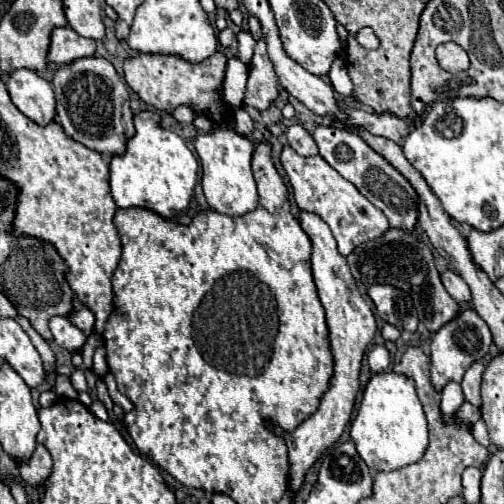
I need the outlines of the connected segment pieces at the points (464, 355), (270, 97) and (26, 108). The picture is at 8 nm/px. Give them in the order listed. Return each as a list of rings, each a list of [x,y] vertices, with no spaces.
[[[461,304],[457,316],[445,326],[441,326],[431,340],[431,382],[435,384],[435,388],[441,390],[449,380],[461,382],[461,376],[467,370],[467,366],[471,366],[471,362],[481,360],[489,352],[489,346],[491,346],[489,326],[473,310],[473,306]]]
[[[259,38],[255,44],[255,54],[251,58],[243,102],[263,112],[275,102],[275,98],[279,96],[279,90],[281,90],[281,82],[277,78],[273,62],[267,56],[265,38]]]
[[[15,70],[7,78],[7,90],[13,104],[33,122],[45,126],[55,118],[53,86],[35,70]]]

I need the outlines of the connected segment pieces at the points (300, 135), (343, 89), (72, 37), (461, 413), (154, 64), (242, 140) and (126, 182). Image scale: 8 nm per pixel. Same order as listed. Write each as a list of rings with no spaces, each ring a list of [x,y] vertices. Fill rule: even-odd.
[[[293,124],[287,128],[287,140],[289,140],[289,146],[301,156],[315,156],[319,152],[313,136],[299,124]]]
[[[333,60],[331,70],[329,70],[329,78],[331,78],[331,86],[335,88],[335,92],[339,92],[343,96],[351,96],[353,86],[351,86],[351,80],[347,76],[343,60]]]
[[[63,26],[55,28],[51,32],[51,44],[49,44],[49,62],[55,64],[67,64],[83,56],[93,56],[95,54],[95,40],[79,36],[73,28]]]
[[[463,404],[463,406],[457,410],[455,418],[461,420],[461,422],[467,422],[467,424],[475,424],[475,422],[481,418],[481,412],[479,412],[475,406],[471,406],[471,404]]]
[[[217,50],[213,56],[191,64],[179,56],[169,54],[145,54],[139,52],[135,56],[125,58],[123,72],[127,86],[149,106],[163,112],[173,112],[177,106],[185,104],[193,112],[209,118],[213,124],[229,124],[233,118],[233,110],[223,102],[223,78],[225,78],[227,56]]]
[[[211,130],[207,134],[199,134],[193,146],[203,168],[201,184],[209,206],[229,216],[251,212],[257,206],[257,186],[251,174],[251,154],[253,154],[251,140],[237,134],[235,130]]]
[[[141,110],[135,114],[135,136],[127,140],[123,154],[115,154],[109,160],[109,184],[113,200],[119,208],[139,206],[149,208],[165,218],[173,218],[191,202],[199,162],[185,142],[159,122],[161,116],[157,112]]]

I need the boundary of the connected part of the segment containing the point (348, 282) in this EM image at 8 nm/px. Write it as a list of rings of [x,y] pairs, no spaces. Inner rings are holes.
[[[303,212],[299,216],[299,222],[301,222],[301,228],[307,232],[307,236],[313,242],[313,254],[311,254],[313,280],[315,280],[315,286],[319,292],[319,300],[325,308],[325,318],[327,318],[327,328],[329,328],[329,346],[331,346],[331,356],[333,356],[333,376],[329,382],[329,390],[319,400],[317,412],[311,414],[293,432],[286,433],[280,427],[269,424],[273,433],[287,438],[289,460],[291,460],[291,470],[289,470],[289,488],[291,490],[299,490],[303,486],[305,472],[315,464],[315,460],[329,446],[333,446],[337,442],[337,438],[343,434],[347,422],[351,420],[355,396],[359,390],[361,360],[363,360],[365,348],[369,346],[369,342],[373,340],[375,330],[377,330],[375,316],[373,316],[369,304],[359,294],[345,258],[337,252],[337,244],[335,244],[335,238],[333,238],[329,226],[317,214],[303,214]]]

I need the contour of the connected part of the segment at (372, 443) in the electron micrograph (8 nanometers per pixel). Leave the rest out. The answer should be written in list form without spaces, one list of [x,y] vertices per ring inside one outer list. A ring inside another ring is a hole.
[[[395,372],[373,374],[363,390],[357,416],[351,422],[351,440],[367,466],[375,472],[387,472],[417,462],[427,450],[427,436],[425,412],[411,378]]]

